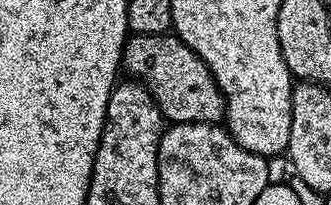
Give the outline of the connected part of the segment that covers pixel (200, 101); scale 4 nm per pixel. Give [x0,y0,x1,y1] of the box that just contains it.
[122,33,226,123]

